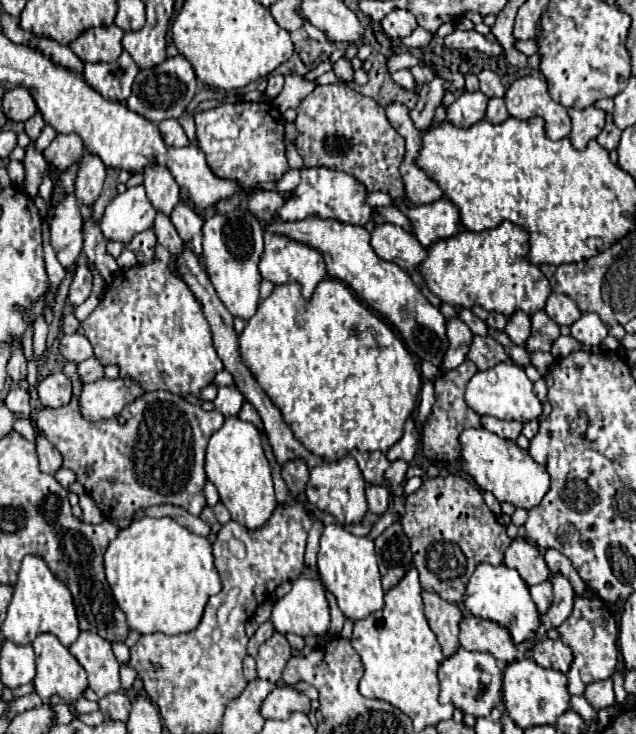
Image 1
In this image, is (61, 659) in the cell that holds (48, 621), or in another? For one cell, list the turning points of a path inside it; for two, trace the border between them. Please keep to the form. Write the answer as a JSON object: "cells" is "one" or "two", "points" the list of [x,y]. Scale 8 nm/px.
{"cells":"two","points":[[31,643],[37,634],[51,633],[57,636],[63,646],[68,647]]}

